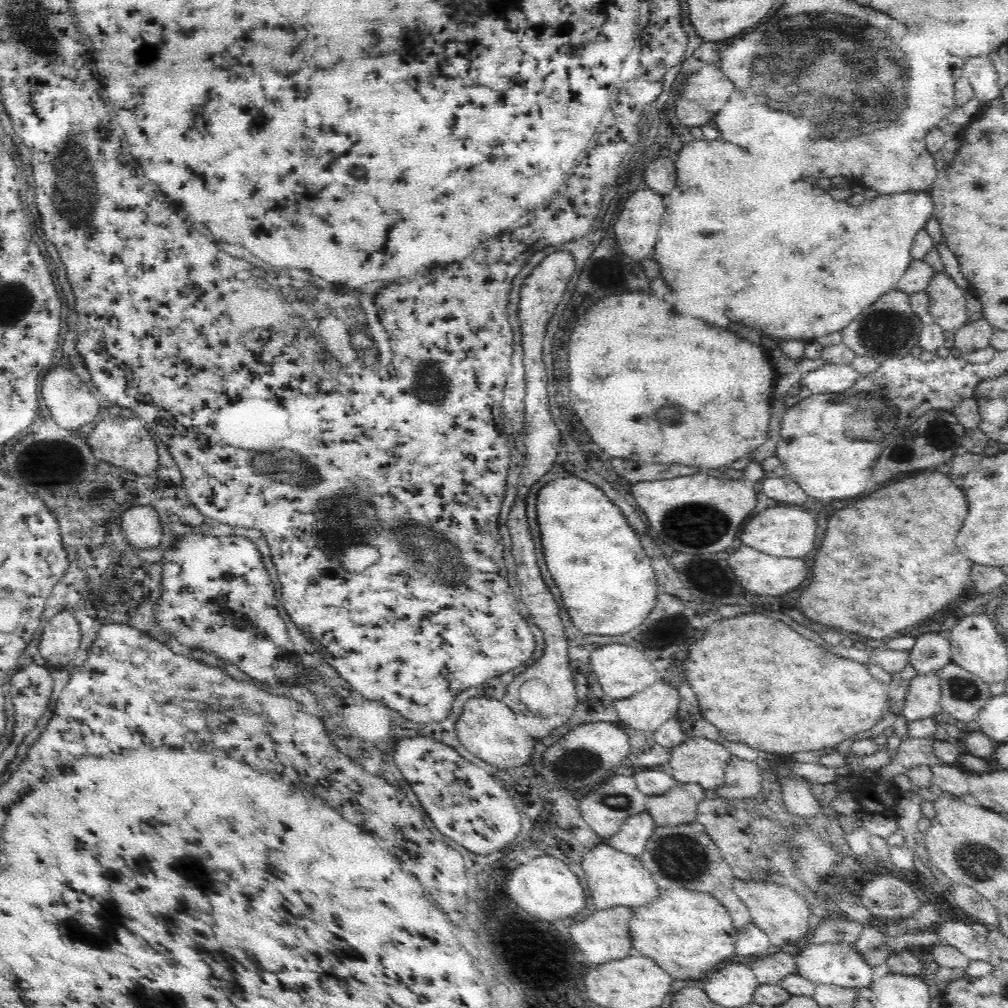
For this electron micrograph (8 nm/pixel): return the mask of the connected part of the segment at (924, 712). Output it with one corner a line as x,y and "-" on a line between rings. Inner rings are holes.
937,671
912,678
903,708
903,716
909,721
936,717
941,711
940,677

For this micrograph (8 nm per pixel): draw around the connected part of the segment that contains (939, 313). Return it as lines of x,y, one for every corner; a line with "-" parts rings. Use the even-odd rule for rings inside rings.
935,271
924,291
928,295
929,317
946,333
954,333
969,323
963,290
945,271

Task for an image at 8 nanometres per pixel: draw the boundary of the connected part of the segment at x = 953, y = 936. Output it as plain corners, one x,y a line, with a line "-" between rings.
942,920
934,931
938,932
940,943
948,946
954,946
959,952
962,952
970,961
984,960
990,961
991,953
988,949
987,938
976,934
972,926
964,924
962,921

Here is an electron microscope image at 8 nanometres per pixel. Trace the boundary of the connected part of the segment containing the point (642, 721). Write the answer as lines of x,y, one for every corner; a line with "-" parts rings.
659,679
656,684
648,686
644,690
625,699
615,700
615,708
618,712
619,721
624,722
630,728
636,728
637,731
655,731
660,728
667,720
675,718
678,712
678,702
680,695
676,688
666,681

